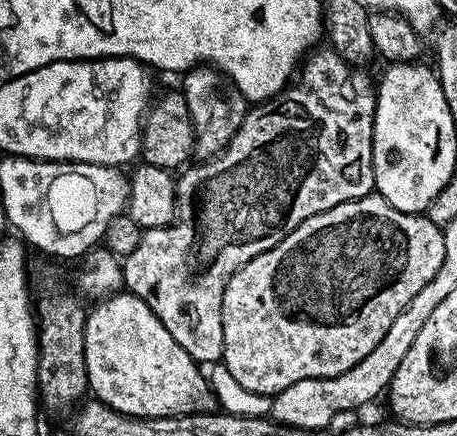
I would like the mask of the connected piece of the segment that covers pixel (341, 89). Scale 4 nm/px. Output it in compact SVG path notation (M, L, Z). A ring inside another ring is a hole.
M315 49L301 63L293 85L283 90L276 97L268 98L264 102L257 103L253 108L247 109L244 124L240 124L236 136L232 136L232 140L226 145L219 157L199 161L194 164L198 166L191 165L177 175L174 188L174 204L176 207L174 221L166 226L151 226L143 229L140 244L136 244L136 252L129 254L122 262L122 281L125 289L136 295L140 300L144 300L144 304L148 304L148 308L152 308L152 312L160 320L160 324L164 324L164 328L168 328L168 332L172 332L172 340L176 340L176 344L180 344L180 348L184 348L184 352L188 352L188 356L192 356L195 362L199 364L222 362L222 353L224 352L222 301L228 280L240 267L248 264L248 260L252 260L257 254L262 254L264 251L272 249L276 244L280 244L284 240L284 236L288 236L288 232L292 232L297 226L304 224L304 220L308 220L320 212L328 212L328 208L336 208L336 204L344 204L362 198L374 190L372 140L374 139L375 83L373 81L370 83L370 78L366 75L365 69L352 69L334 49L322 49Z

